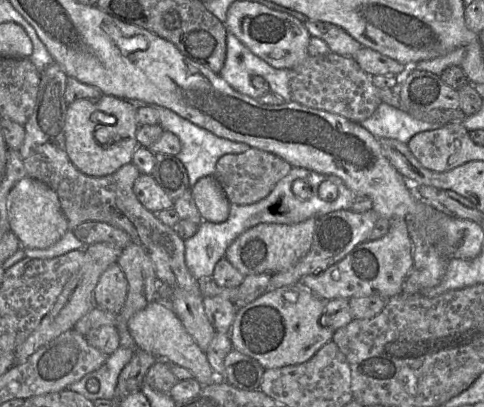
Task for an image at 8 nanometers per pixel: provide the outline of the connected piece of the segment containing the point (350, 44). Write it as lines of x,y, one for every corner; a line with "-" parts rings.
308,20
304,26
313,37
318,37
325,41
331,52
341,55
353,57
354,54
363,47
343,28
324,21

